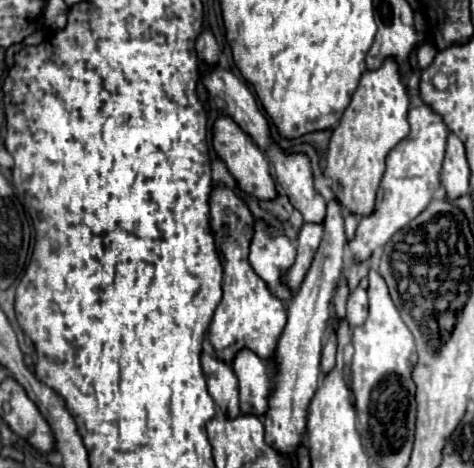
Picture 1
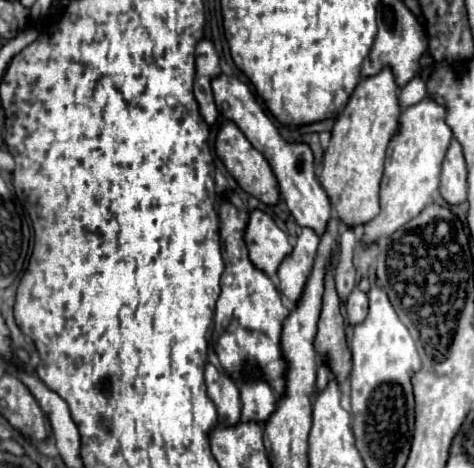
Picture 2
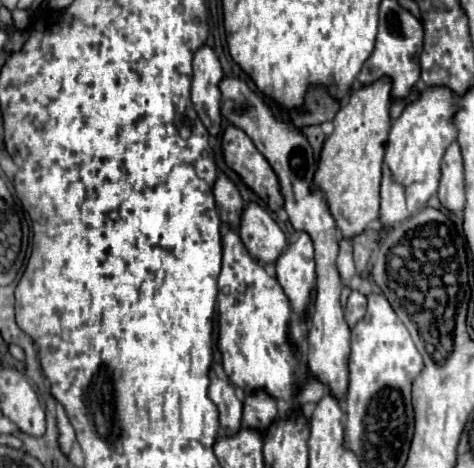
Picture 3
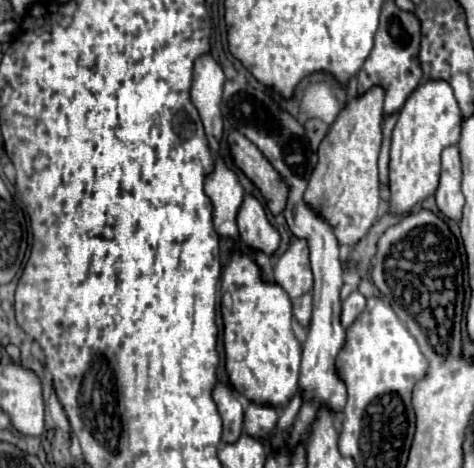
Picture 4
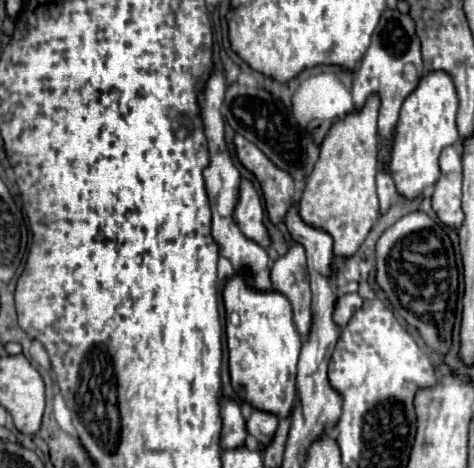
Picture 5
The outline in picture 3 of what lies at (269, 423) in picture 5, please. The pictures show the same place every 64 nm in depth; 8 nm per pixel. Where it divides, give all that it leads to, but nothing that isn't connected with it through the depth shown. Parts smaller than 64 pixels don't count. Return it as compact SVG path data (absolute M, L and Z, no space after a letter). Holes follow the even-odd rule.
M258 388L258 390L252 390L250 394L246 394L244 414L242 414L244 428L256 428L260 434L264 434L276 416L278 416L276 400L266 390Z

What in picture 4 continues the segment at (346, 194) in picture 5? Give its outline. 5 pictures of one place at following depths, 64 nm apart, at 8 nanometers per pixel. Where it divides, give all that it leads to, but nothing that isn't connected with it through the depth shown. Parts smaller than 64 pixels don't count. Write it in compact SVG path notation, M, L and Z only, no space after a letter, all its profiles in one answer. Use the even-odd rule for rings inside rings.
M374 86L368 92L354 96L340 116L334 120L330 126L326 138L320 142L318 148L318 164L310 176L304 200L320 212L330 226L334 228L334 234L340 244L350 244L354 246L358 240L366 236L370 226L378 220L380 216L380 182L378 182L378 156L382 148L382 128L384 128L384 110L382 110L382 100L384 100L384 88Z

